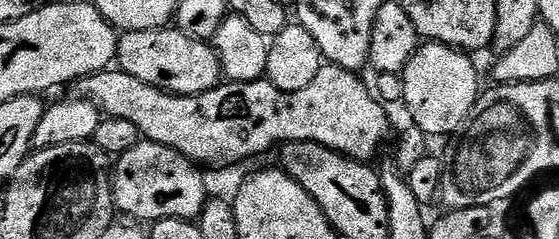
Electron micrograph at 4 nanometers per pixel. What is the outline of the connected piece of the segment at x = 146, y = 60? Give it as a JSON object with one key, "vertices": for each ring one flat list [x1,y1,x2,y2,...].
{"vertices":[[174,26,121,33,116,64,121,71,132,74,132,78,140,78,140,82,148,82,148,86,156,86,177,96,207,92,224,80,222,60,215,49,205,40,188,38,188,34]]}

